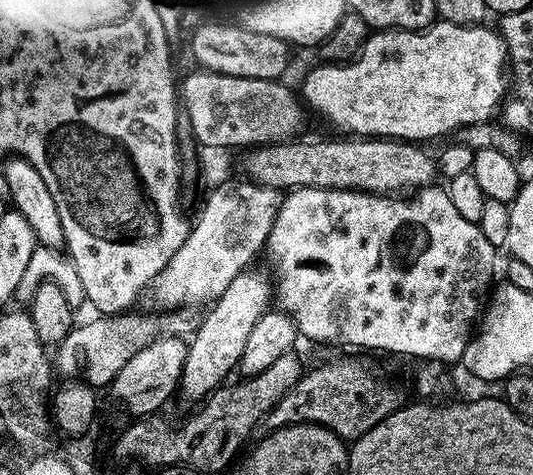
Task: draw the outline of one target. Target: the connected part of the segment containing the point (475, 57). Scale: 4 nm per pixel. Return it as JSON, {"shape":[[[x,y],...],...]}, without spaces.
{"shape":[[[437,22],[428,30],[381,30],[370,35],[365,40],[361,49],[361,57],[355,64],[331,68],[317,68],[309,76],[309,81],[305,84],[305,96],[303,100],[310,108],[313,107],[337,134],[348,134],[353,138],[388,138],[402,142],[425,142],[421,140],[437,140],[440,136],[445,136],[448,132],[457,134],[461,128],[475,126],[476,123],[487,123],[498,115],[503,101],[507,96],[507,53],[505,41],[502,40],[500,31],[493,32],[486,26],[466,26],[463,24],[446,24]]]}

